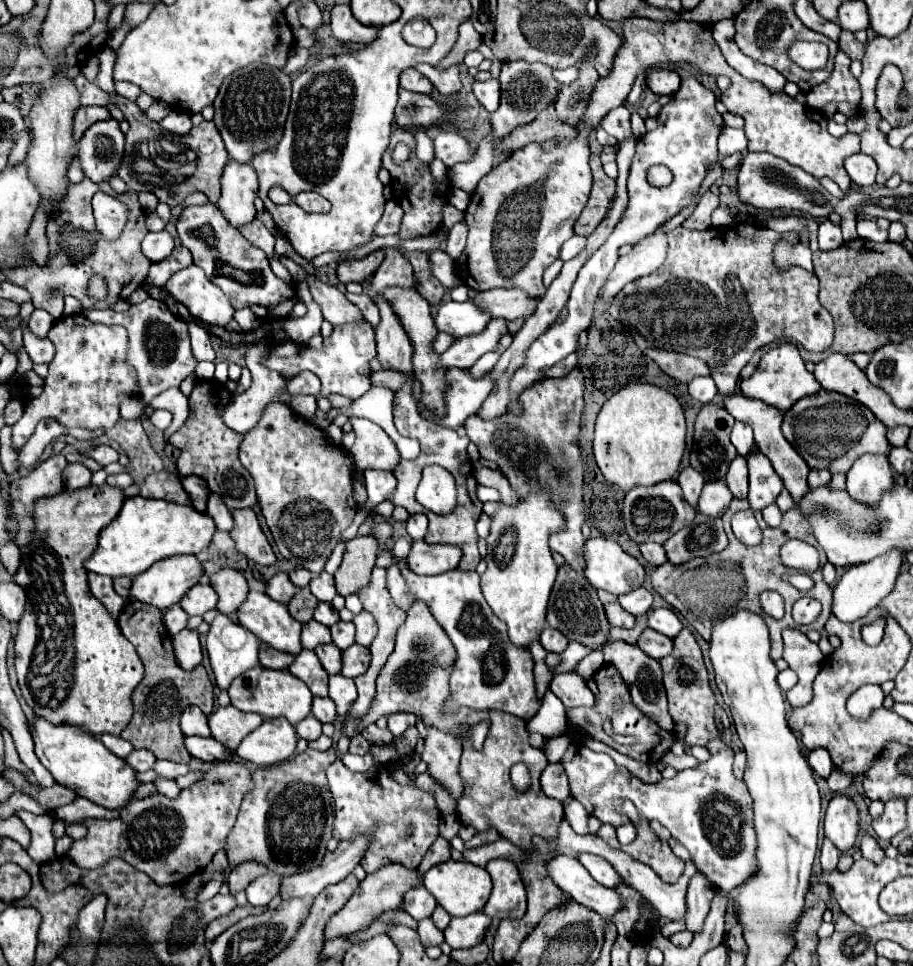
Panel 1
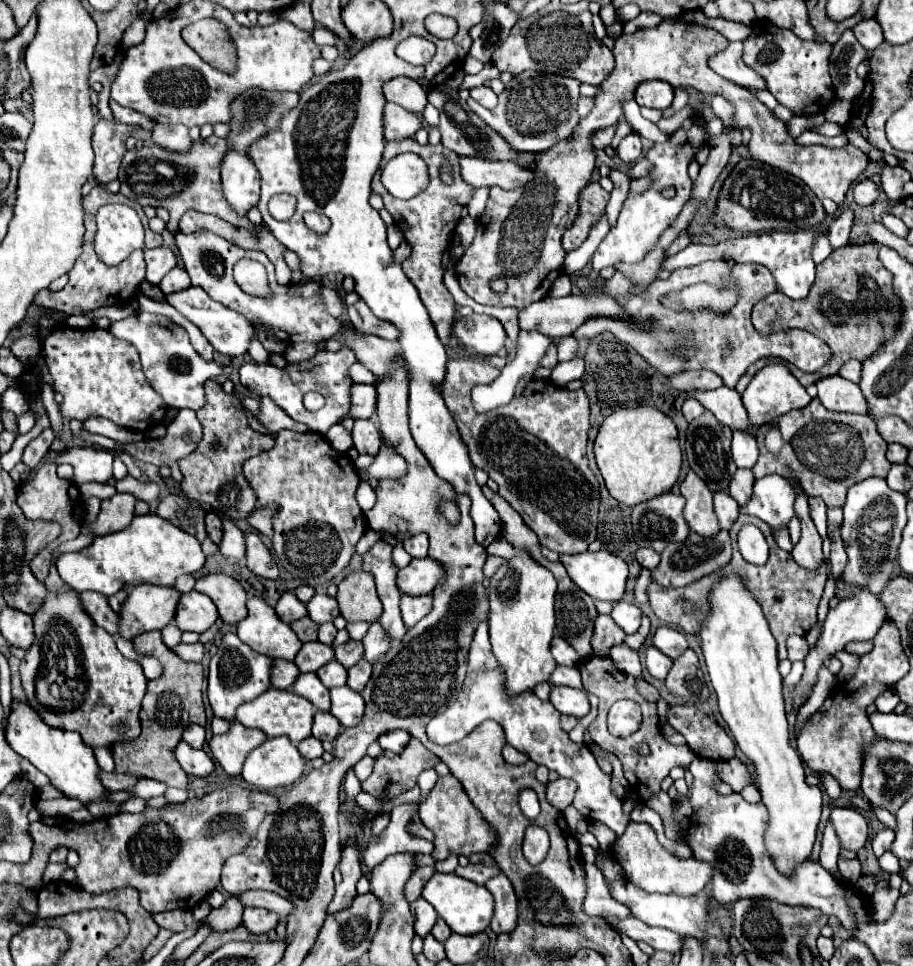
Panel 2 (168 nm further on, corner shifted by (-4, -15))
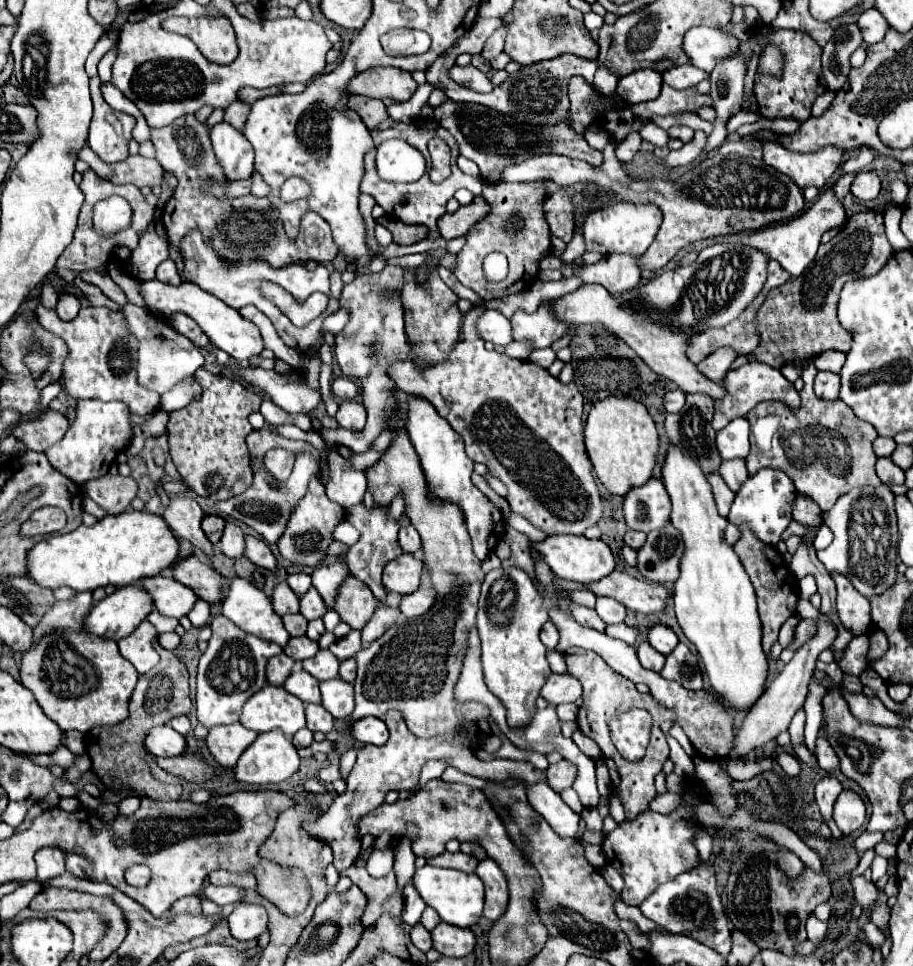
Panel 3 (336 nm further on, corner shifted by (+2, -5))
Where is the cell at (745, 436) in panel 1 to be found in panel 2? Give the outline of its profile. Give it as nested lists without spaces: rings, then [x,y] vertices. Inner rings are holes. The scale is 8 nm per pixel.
[[[735,431],[733,433],[733,459],[737,463],[737,467],[741,469],[751,469],[757,463],[757,441],[753,435],[743,433],[743,431]]]

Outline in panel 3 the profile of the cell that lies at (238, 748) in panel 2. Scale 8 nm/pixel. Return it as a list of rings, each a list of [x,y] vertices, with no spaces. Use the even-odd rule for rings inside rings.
[[[241,723],[219,725],[213,727],[207,735],[207,749],[215,757],[215,761],[223,767],[235,767],[241,753],[255,741],[257,733],[245,729]]]

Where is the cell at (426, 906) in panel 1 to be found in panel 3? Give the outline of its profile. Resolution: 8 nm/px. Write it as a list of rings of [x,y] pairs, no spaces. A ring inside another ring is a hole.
[[[407,883],[405,889],[403,889],[403,899],[405,899],[405,907],[403,907],[403,913],[401,913],[401,919],[405,925],[413,927],[419,923],[421,919],[421,913],[423,909],[427,907],[425,901],[421,899],[421,895],[417,893],[417,889],[413,887],[413,883]]]

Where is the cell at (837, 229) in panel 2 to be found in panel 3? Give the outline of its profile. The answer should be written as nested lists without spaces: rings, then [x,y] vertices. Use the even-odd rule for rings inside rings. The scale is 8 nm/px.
[[[847,173],[847,175],[843,175],[843,177],[837,181],[837,185],[835,185],[835,195],[837,195],[837,199],[843,201],[843,197],[849,193],[849,187],[851,187],[855,175],[857,175],[857,173]]]

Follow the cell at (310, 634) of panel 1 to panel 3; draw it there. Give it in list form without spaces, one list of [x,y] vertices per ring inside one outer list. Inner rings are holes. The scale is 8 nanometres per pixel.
[[[293,637],[293,639],[289,639],[289,645],[285,645],[285,649],[283,649],[283,653],[287,653],[295,661],[315,657],[317,651],[319,651],[319,645],[315,641],[311,641],[309,637]]]

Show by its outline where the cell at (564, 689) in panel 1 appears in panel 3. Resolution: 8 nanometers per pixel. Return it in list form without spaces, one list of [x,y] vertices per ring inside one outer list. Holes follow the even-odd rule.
[[[551,673],[547,683],[541,689],[541,697],[553,705],[559,703],[573,703],[581,697],[581,685],[575,677],[571,677],[569,673],[563,675],[555,675]]]

